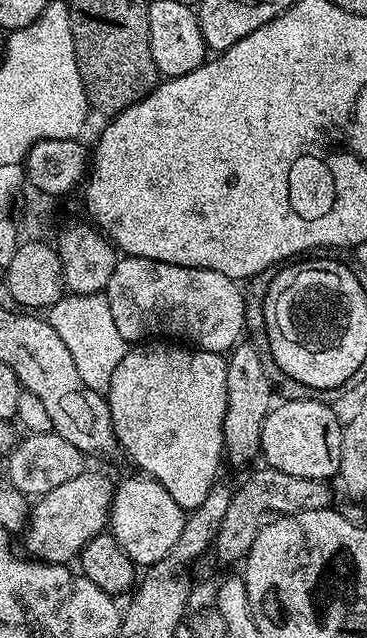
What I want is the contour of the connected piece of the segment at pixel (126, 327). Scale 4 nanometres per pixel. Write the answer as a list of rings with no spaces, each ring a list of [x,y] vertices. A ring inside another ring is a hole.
[[[127,256],[116,259],[105,295],[117,331],[129,342],[174,338],[205,352],[227,354],[240,343],[239,335],[247,324],[247,304],[239,288],[236,281],[213,270]]]

